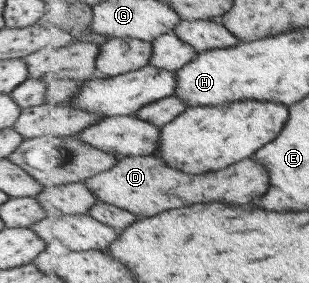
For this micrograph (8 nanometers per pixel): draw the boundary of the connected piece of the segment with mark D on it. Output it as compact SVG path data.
M156 152L144 156L122 157L113 169L88 178L86 185L96 194L98 201L130 210L142 218L200 201L228 201L242 205L250 203L256 195L264 195L270 189L270 173L264 164L252 157L244 158L219 171L188 175L180 169L172 169Z

